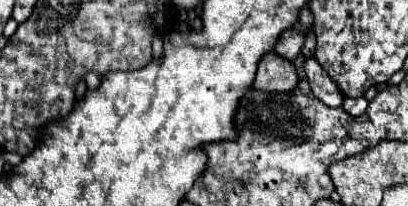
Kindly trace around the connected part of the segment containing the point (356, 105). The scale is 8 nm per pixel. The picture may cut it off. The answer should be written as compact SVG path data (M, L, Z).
M359 97L359 99L345 99L343 101L343 109L353 115L353 117L359 117L361 113L365 113L367 109L367 99L365 97Z

